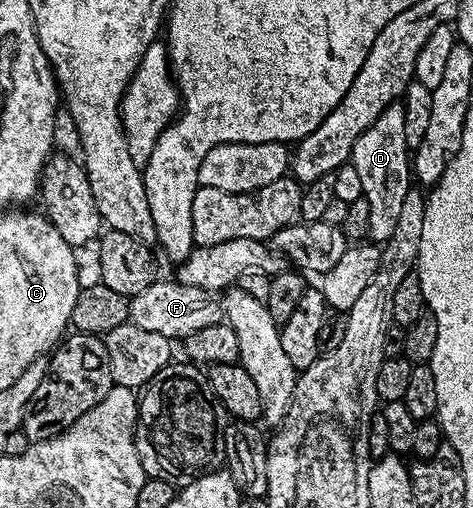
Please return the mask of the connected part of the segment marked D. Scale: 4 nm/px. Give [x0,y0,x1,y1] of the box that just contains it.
[351,102,413,242]

